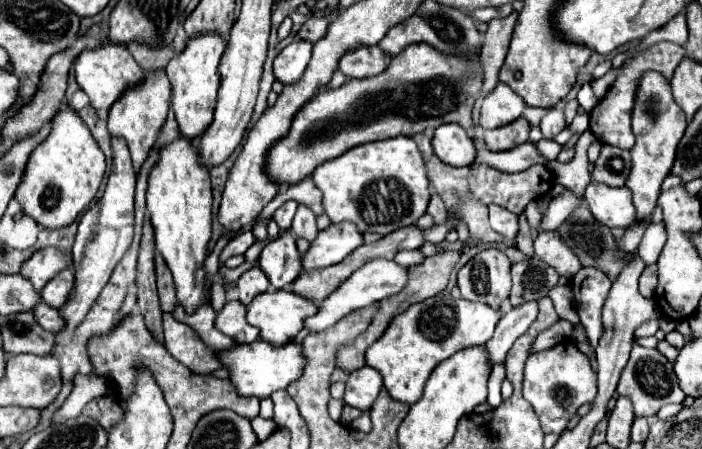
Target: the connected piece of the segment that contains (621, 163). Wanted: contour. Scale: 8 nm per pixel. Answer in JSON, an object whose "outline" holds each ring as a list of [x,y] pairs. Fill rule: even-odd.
{"outline":[[[602,144],[600,156],[592,170],[594,182],[604,182],[608,186],[624,186],[630,174],[630,154],[628,150]]]}

